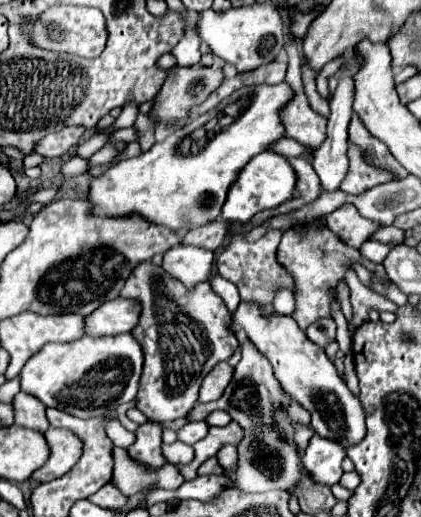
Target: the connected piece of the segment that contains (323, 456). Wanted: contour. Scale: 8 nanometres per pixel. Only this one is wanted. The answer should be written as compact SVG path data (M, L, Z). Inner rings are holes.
M313 434L303 454L303 464L315 482L333 486L339 482L343 474L341 470L343 458L345 458L343 446L335 444L335 440L327 440L319 434Z

